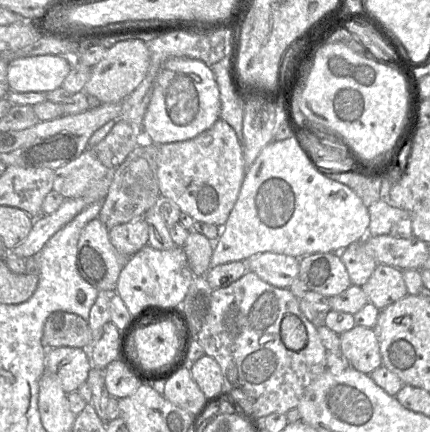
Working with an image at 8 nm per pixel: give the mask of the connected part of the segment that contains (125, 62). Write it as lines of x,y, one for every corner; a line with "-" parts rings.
138,38
117,42
107,48
101,61
91,68
90,78
83,91
95,96
101,103
119,103
141,84
149,65
150,52
146,42

